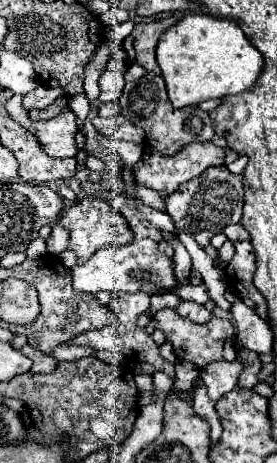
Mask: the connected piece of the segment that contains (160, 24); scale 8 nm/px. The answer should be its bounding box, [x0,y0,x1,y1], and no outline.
[124,17,176,75]

